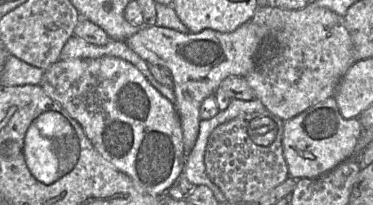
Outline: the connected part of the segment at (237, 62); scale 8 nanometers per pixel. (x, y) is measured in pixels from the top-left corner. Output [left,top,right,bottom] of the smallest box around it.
[125,20,270,154]

